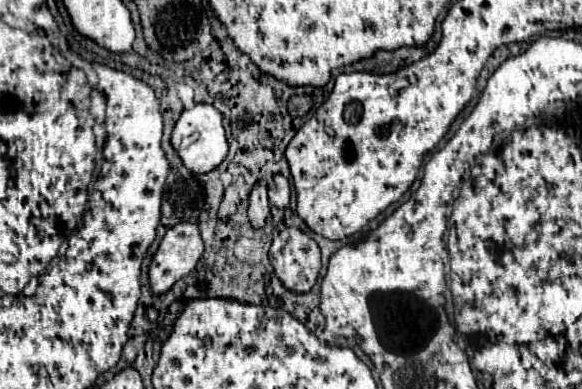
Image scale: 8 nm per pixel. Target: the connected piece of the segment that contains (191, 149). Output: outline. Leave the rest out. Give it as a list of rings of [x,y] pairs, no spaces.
[[[197,103],[195,107],[185,109],[173,129],[171,143],[173,143],[173,149],[179,153],[183,165],[191,173],[213,171],[215,167],[221,165],[221,161],[227,157],[227,151],[229,151],[225,127],[223,127],[223,115],[209,103]]]

